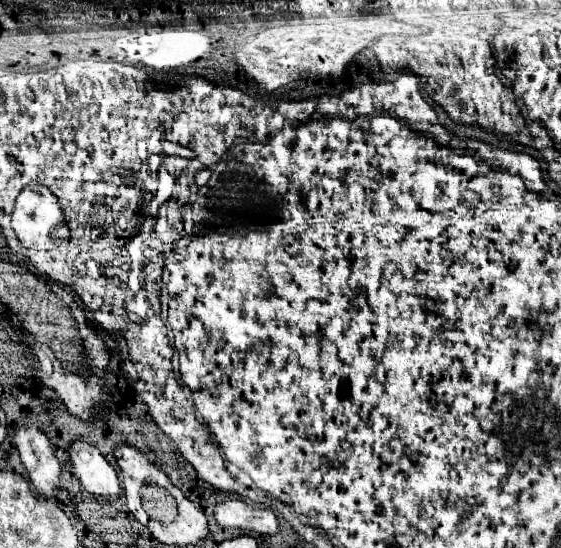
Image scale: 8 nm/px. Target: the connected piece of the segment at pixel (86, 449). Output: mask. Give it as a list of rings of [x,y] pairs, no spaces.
[[[77,440],[71,444],[71,464],[83,488],[93,496],[119,498],[121,482],[115,468],[89,442]]]

